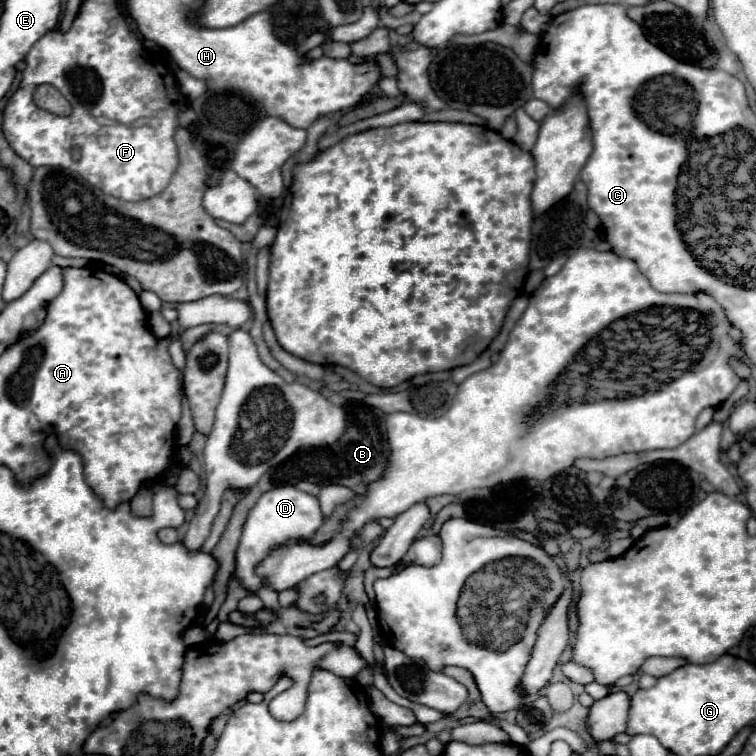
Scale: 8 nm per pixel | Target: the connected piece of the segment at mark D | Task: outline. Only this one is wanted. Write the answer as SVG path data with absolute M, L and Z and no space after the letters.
M290 484L279 485L265 492L257 500L257 504L249 510L249 516L243 524L243 534L235 552L237 562L235 562L233 576L239 580L239 584L247 592L255 594L265 584L265 580L257 576L257 564L265 560L265 556L269 556L269 552L273 552L277 544L285 544L283 540L311 540L315 532L319 530L321 520L323 520L323 514L321 514L317 496L297 490L294 485Z

